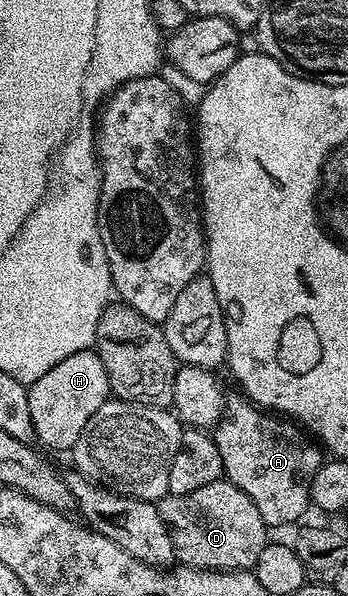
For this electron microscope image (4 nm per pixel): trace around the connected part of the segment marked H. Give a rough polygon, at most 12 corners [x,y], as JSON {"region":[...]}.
{"region":[[94,349],[27,386],[35,438],[71,451],[111,397]]}

